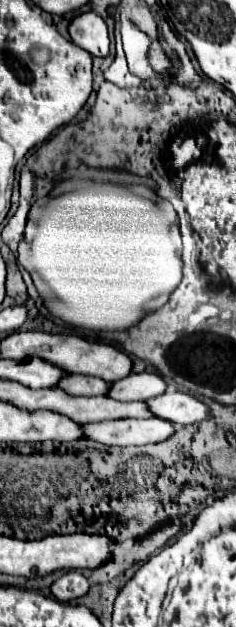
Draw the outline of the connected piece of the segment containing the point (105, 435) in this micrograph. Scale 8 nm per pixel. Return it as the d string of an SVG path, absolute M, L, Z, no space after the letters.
M164 418L148 420L112 420L84 426L86 436L106 446L142 446L168 440L176 428Z

